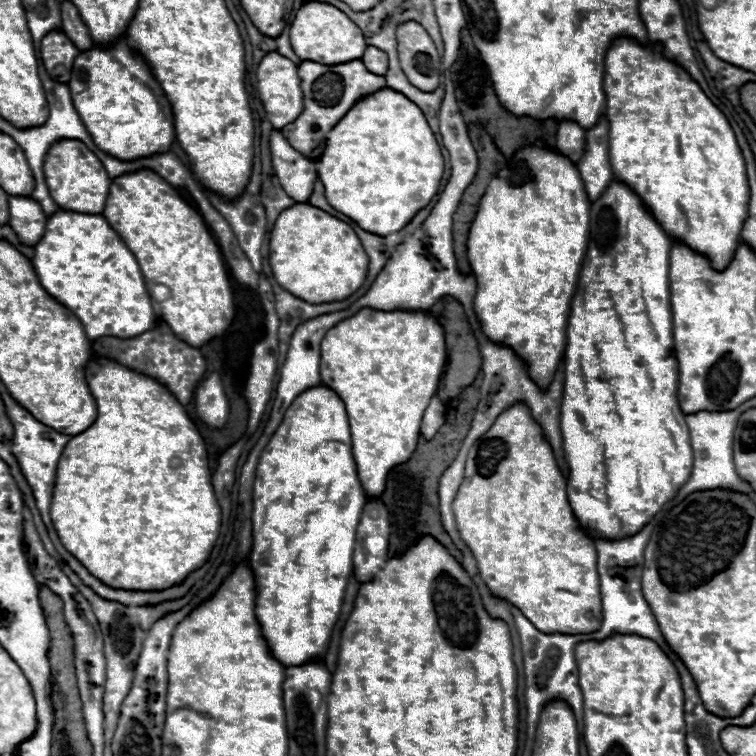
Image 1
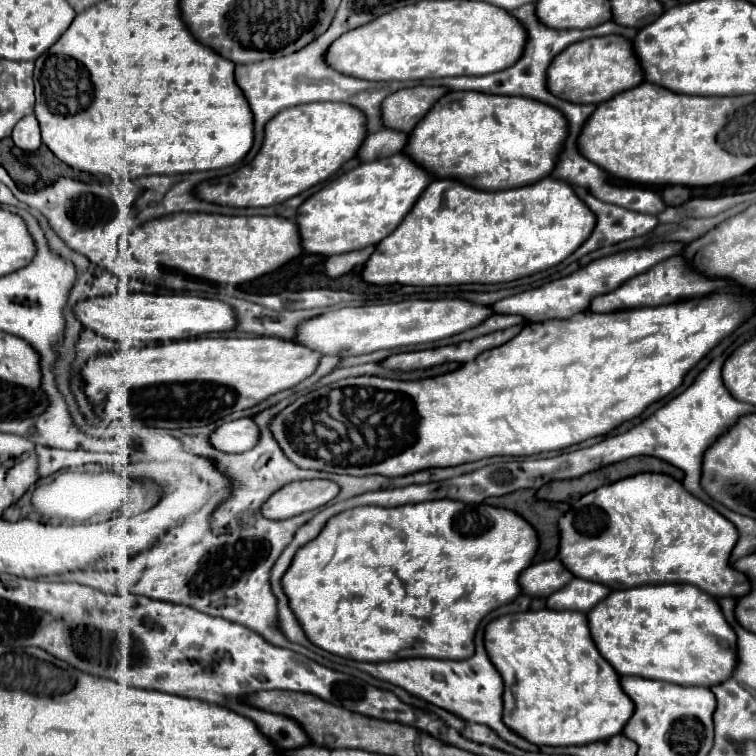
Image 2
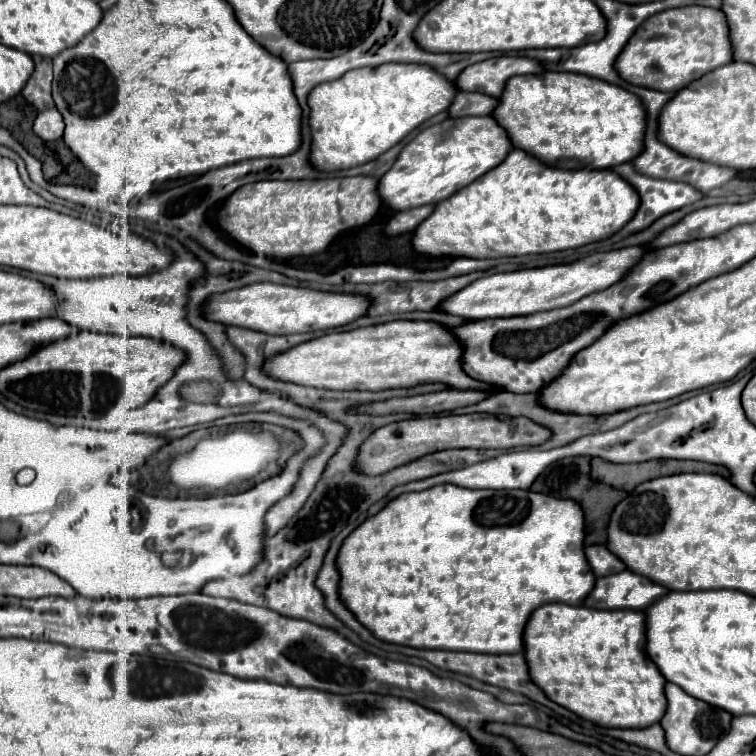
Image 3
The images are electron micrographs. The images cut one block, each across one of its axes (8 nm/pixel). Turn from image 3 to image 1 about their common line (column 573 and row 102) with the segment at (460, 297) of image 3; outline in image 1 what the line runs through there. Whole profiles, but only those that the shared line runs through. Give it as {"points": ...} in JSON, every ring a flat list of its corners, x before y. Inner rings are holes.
{"points":[[270,52,262,58,258,72,256,72,256,78,258,78,258,96,264,104,264,110,270,118,272,126,276,130,282,130,286,124,292,124,296,120,296,116,300,116,300,112,304,110,304,94,300,88,298,66,292,60,284,58,282,54]]}

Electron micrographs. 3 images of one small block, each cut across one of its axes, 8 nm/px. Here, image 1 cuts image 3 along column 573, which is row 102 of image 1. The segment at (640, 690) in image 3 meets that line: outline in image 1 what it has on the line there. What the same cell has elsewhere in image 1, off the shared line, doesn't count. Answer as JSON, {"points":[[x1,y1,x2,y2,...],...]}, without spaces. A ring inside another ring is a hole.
{"points":[[630,38,612,42,606,52,606,118,610,122,610,160,616,180,628,184,672,240,684,242,710,260,714,270,726,268,740,244,748,216,748,178,744,158,726,116,708,100,688,72,660,56,660,48,640,46]]}

